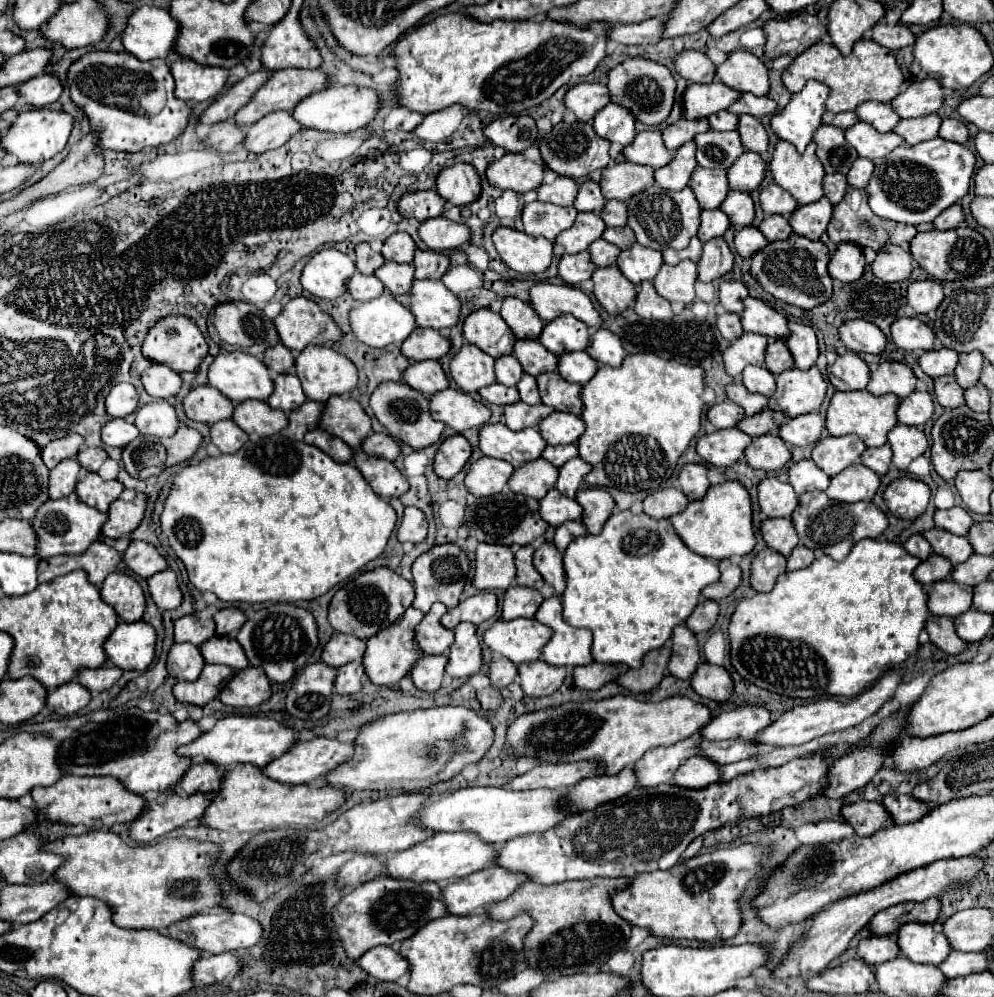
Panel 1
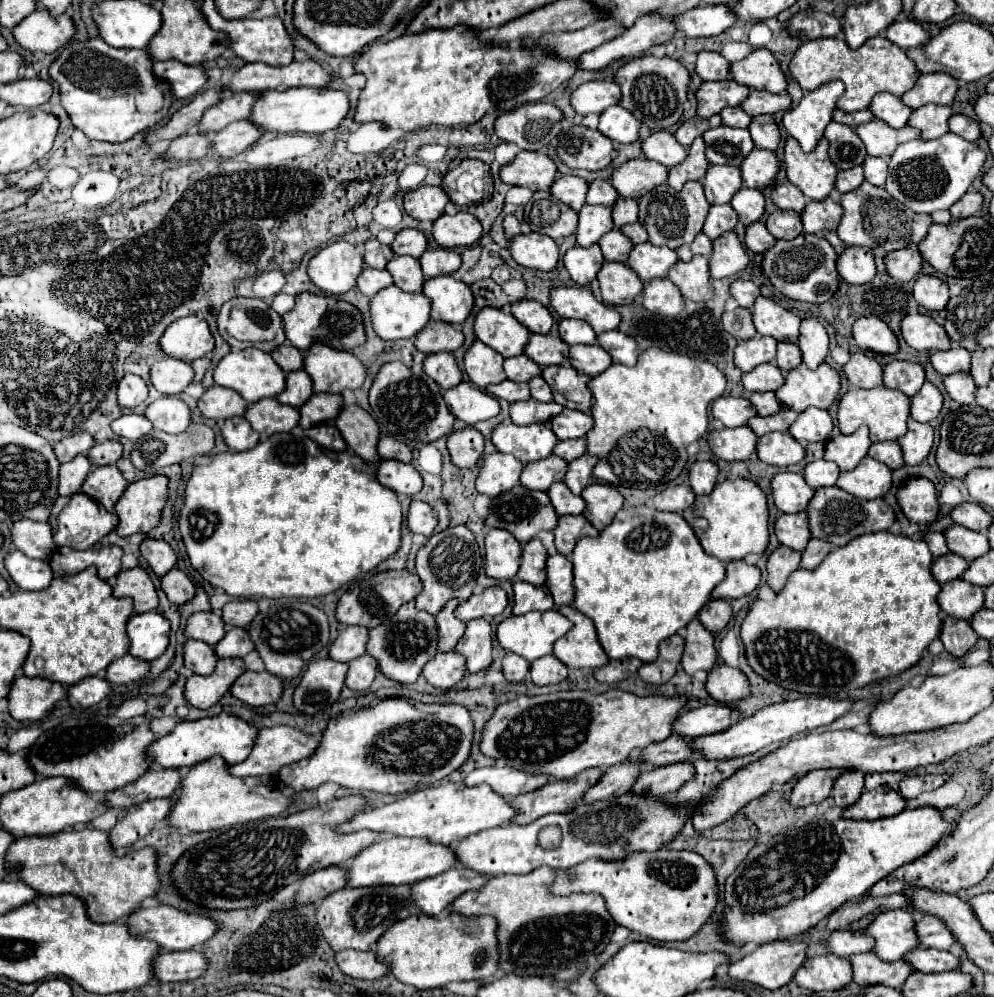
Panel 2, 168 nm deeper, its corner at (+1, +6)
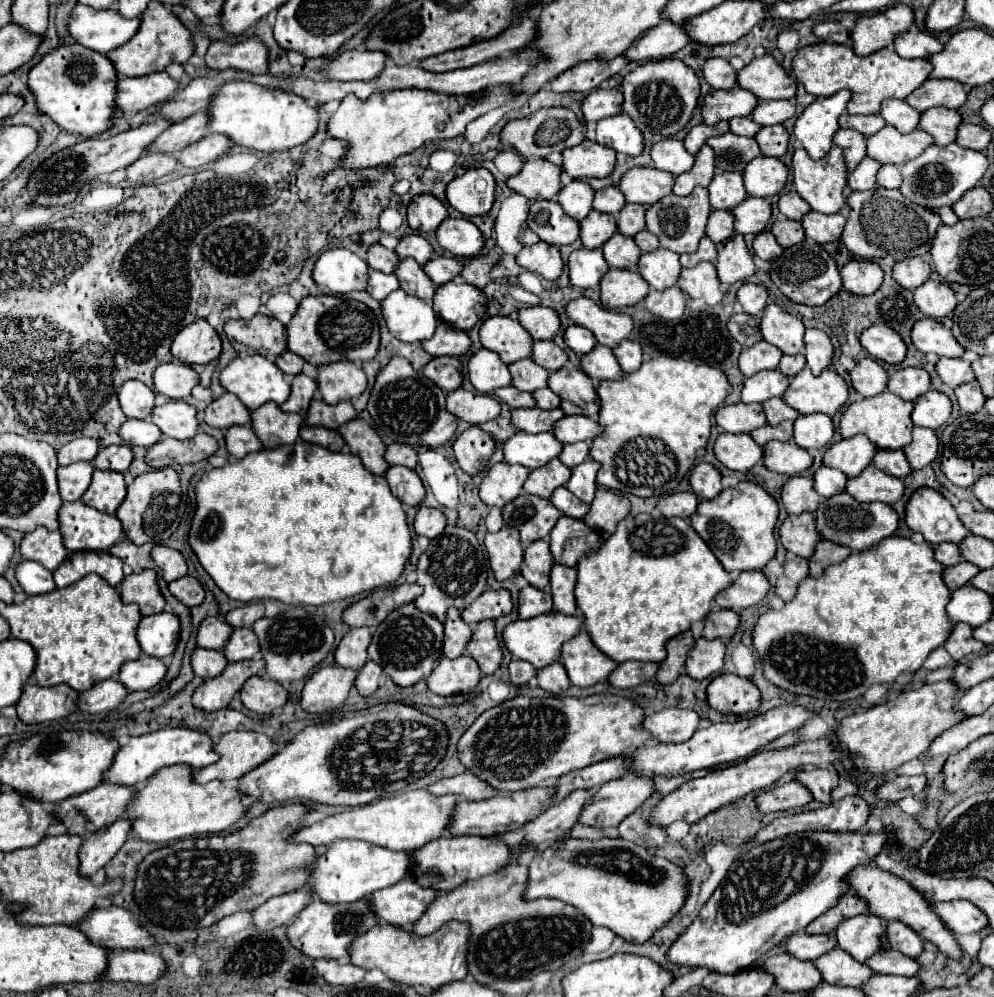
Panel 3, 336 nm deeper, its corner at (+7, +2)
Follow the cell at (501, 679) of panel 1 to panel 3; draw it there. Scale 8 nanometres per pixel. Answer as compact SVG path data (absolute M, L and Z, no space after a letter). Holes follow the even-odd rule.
M512 660L510 666L508 666L508 674L510 674L512 684L524 686L536 674L536 668L530 662L524 662L524 660Z

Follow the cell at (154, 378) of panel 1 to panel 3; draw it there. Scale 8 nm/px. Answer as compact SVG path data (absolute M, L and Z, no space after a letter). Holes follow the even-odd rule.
M182 362L160 364L154 370L154 388L170 400L182 400L190 396L190 390L198 384L198 374L192 366Z

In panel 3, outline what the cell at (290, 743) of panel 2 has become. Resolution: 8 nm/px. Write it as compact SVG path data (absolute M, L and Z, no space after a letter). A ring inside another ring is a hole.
M228 732L214 744L214 750L220 754L220 760L194 772L198 784L216 778L222 782L240 780L246 772L258 768L276 754L272 738L260 732Z

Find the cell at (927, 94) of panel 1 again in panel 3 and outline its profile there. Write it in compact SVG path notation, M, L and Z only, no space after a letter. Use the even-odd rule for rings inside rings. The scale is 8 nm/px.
M926 80L918 90L914 90L906 102L918 110L924 112L934 106L946 106L952 110L958 110L966 102L966 90L956 80Z

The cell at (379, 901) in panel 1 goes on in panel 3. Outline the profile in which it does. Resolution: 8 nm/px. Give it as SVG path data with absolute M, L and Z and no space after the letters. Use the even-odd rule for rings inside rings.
M366 898L356 900L354 904L322 904L322 900L312 900L288 926L288 938L302 954L310 958L334 958L348 962L350 944L376 924L378 916L374 916L370 904L366 904Z

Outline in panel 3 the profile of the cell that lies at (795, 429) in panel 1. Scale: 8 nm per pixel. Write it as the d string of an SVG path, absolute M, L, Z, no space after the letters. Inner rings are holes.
M826 414L798 416L794 422L794 442L804 450L826 446L832 434L834 434L834 426L830 430L830 416Z

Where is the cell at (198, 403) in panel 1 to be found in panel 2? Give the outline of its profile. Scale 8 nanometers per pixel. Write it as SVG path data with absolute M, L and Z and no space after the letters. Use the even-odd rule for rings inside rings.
M212 386L200 398L198 408L202 410L204 418L212 418L212 420L222 422L222 420L228 420L228 418L234 418L234 416L244 416L248 402L236 390Z

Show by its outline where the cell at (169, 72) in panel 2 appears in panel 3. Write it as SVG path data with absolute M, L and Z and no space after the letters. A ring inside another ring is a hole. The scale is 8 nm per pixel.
M154 72L142 78L118 80L118 108L122 112L138 112L152 104L166 102L178 92L178 80L168 72Z

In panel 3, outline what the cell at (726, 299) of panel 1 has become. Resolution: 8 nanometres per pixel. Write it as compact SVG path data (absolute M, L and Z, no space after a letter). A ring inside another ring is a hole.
M742 284L736 292L736 298L746 314L760 314L766 306L768 292L762 284Z

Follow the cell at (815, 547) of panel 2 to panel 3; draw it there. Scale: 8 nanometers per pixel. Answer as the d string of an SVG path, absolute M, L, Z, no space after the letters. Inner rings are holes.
M820 540L816 544L814 556L810 556L810 560L808 560L810 576L814 576L814 578L820 576L826 566L842 562L848 554L850 554L850 548L840 546L840 544L834 544L834 542L828 542L828 540Z

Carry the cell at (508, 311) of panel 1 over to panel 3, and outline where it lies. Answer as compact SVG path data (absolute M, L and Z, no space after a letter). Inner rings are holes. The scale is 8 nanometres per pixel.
M530 306L518 312L518 322L530 332L534 340L552 340L560 330L560 318L556 310L546 306Z

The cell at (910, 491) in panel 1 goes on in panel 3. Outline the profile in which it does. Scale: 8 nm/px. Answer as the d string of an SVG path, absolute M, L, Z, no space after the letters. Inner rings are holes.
M918 488L906 502L906 524L912 532L922 532L926 542L954 542L958 544L970 532L958 520L952 504L932 488Z

